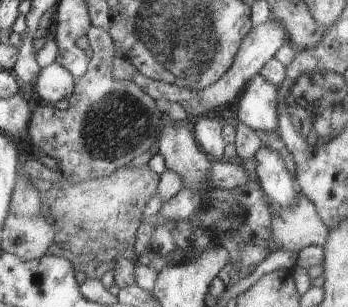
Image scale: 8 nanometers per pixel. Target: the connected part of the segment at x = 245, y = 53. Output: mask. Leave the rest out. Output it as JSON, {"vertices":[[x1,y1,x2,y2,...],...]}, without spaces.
{"vertices":[[276,20,274,21,265,21,262,25,257,25,257,27,252,27,249,31,249,35,243,39,241,47,239,47,239,52,235,55,235,59,229,70,218,80,201,89,201,91,189,90,186,88,177,87,174,84,167,84,161,81,153,81,153,79,148,79,143,77,137,79,135,84,145,89,145,92,157,103,167,103,167,102,176,102,187,111,189,116,205,116,206,113,213,109,219,109,220,106,229,105,229,103,235,102,239,99,245,85,255,77,259,75,261,69,275,57,275,53,285,44,285,29,282,27,281,23]]}

